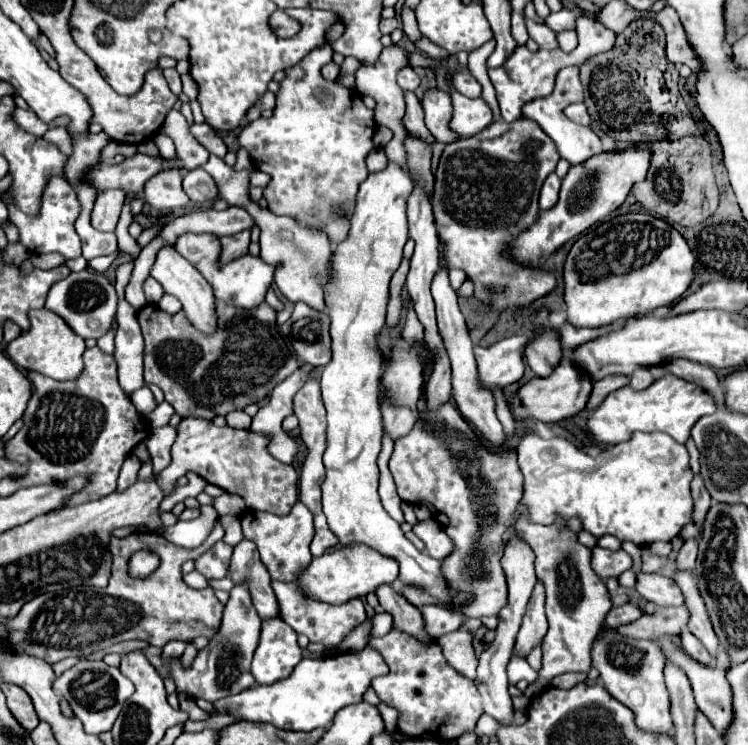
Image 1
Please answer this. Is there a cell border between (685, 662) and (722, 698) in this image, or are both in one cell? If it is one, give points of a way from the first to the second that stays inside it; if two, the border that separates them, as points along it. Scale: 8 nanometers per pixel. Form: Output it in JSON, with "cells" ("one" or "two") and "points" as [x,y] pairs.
{"cells":"one","points":[[705,679]]}

